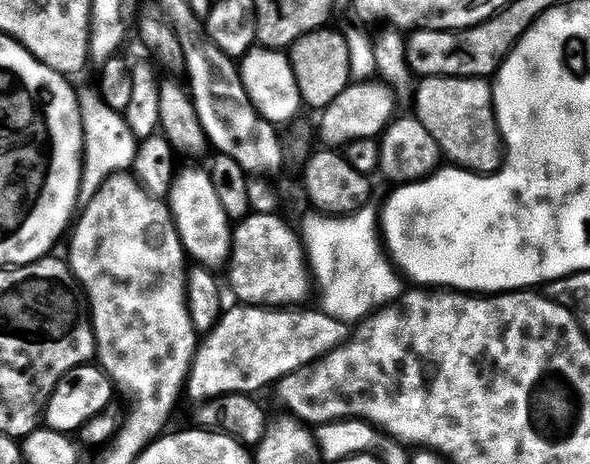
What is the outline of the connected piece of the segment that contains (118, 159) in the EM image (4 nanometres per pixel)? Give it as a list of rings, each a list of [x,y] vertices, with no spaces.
[[[84,96],[80,98],[80,102],[85,146],[83,148],[83,169],[78,203],[87,208],[98,196],[108,177],[125,173],[133,167],[135,154],[138,153],[139,141],[132,134],[125,115],[112,110],[103,97],[87,98]]]

